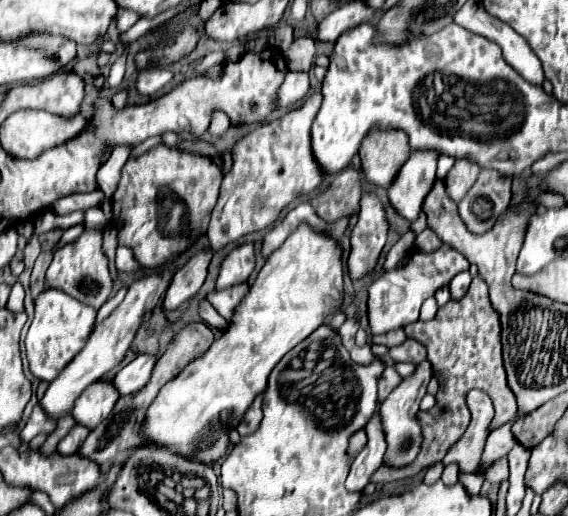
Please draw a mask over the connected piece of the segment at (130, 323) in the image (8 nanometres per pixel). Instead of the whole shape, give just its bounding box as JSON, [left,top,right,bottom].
[39,273,171,421]

